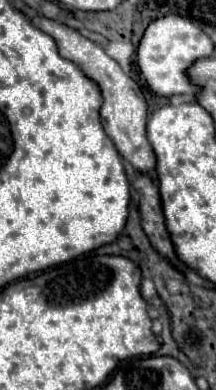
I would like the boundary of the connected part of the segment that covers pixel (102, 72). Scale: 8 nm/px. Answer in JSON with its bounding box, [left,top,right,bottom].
[31,16,155,176]

